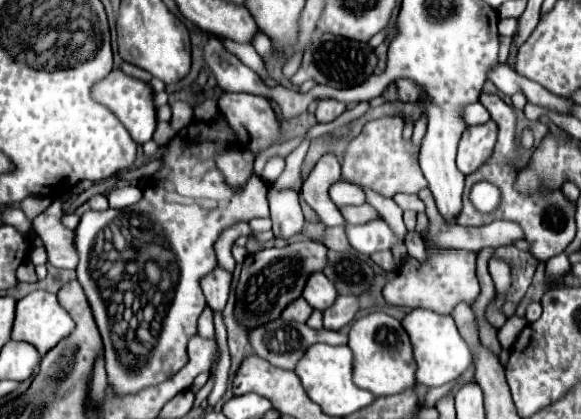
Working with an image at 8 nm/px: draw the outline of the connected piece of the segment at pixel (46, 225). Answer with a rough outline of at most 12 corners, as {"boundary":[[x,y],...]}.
{"boundary":[[63,201],[32,221],[53,267],[75,269],[75,233],[61,223]]}

